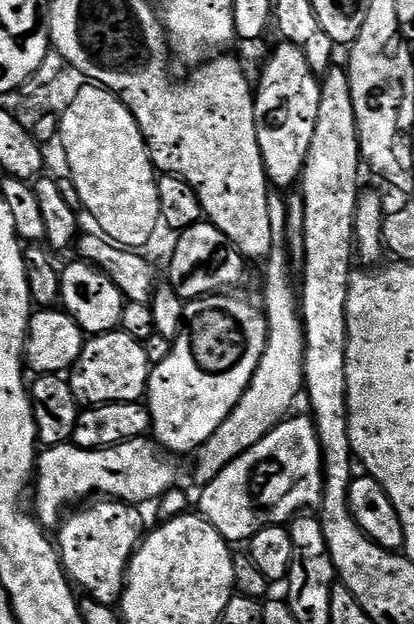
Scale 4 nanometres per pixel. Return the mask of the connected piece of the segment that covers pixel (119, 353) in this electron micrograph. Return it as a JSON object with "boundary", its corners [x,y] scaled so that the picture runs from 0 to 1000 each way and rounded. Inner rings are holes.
{"boundary":[[[295,527],[266,529],[258,535],[232,535],[203,546],[196,571],[167,595],[171,627],[203,652],[275,644],[333,644],[353,633],[367,591],[343,548],[300,535]]]}

